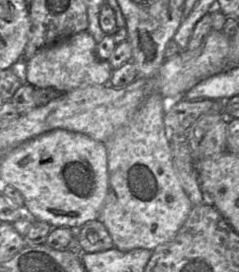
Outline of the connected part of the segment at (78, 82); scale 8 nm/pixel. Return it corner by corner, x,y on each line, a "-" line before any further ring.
87,30
40,49
27,62
27,83
35,88
53,88
61,93
87,85
109,84
112,73
109,61
98,56
97,42

